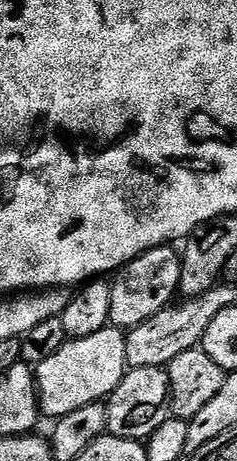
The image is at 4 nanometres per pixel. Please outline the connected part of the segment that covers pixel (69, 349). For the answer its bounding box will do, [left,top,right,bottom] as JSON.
[34,325,129,420]

